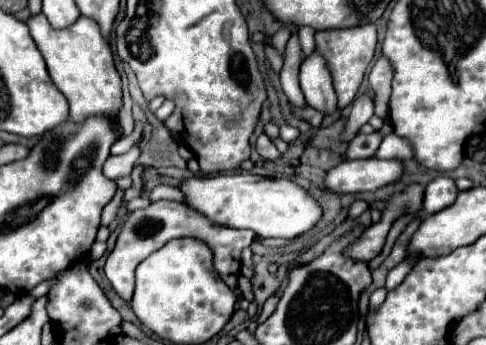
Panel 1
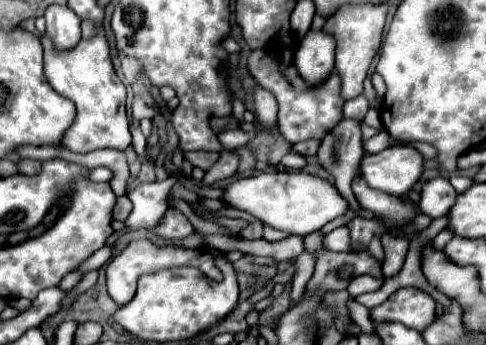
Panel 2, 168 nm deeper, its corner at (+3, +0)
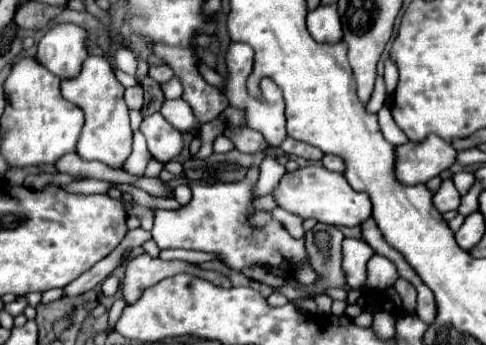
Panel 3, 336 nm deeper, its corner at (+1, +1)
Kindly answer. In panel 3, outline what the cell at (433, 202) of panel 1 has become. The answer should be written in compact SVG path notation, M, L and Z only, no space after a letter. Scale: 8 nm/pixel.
M443 179L439 191L433 195L433 205L439 213L455 211L459 207L459 193L457 193L451 179Z

